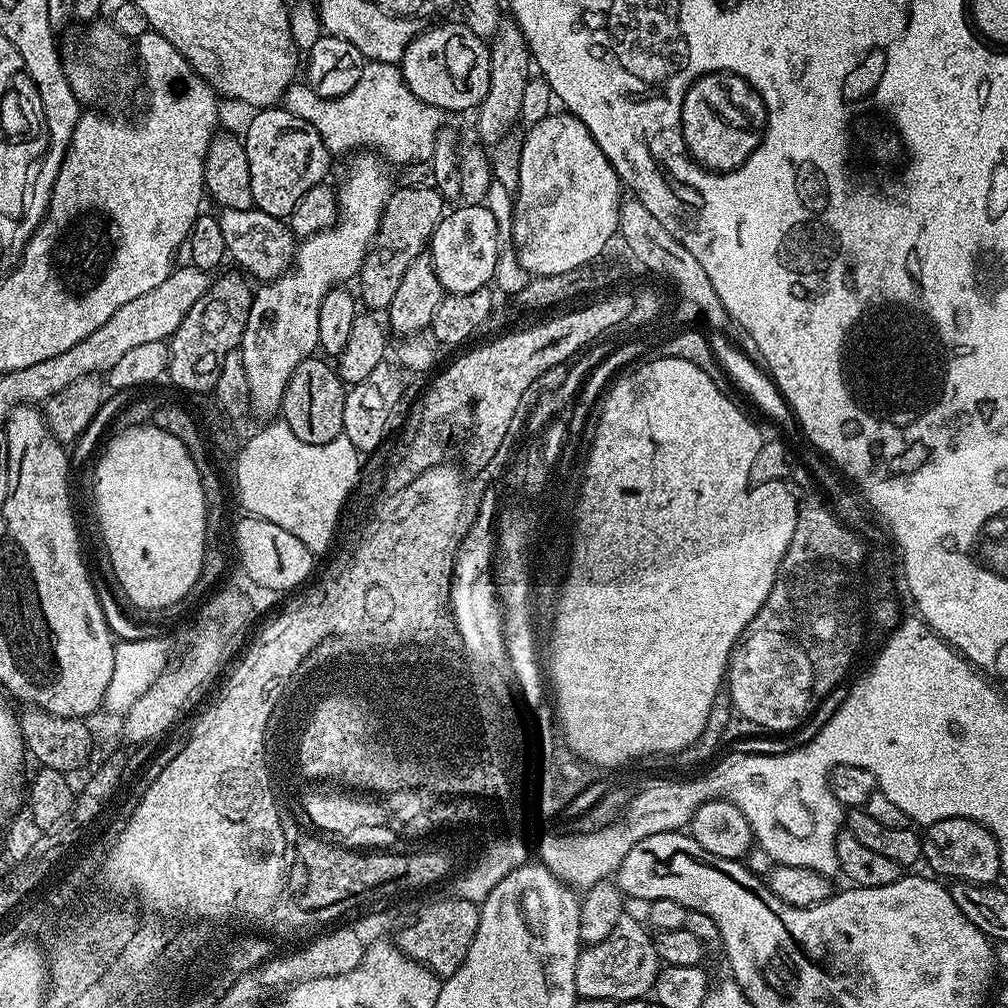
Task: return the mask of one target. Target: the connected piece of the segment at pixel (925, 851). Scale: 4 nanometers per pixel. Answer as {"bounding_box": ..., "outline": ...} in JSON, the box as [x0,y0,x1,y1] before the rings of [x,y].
{"bounding_box":[922,818,1001,885],"outline":[[[942,818],[942,822],[927,825],[922,832],[922,860],[925,865],[928,863],[929,870],[927,869],[927,871],[929,873],[948,882],[965,880],[971,884],[995,885],[1001,879],[998,842],[992,837],[990,830],[986,830],[978,822],[966,818]]]}

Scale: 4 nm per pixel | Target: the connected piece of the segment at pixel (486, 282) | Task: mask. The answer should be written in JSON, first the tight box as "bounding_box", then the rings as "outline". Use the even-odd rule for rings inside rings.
{"bounding_box":[430,204,502,294],"outline":[[[467,204],[449,211],[438,222],[430,241],[432,265],[438,274],[438,282],[448,294],[470,294],[470,290],[489,287],[496,275],[496,263],[502,251],[500,245],[500,224],[490,209],[481,204]]]}

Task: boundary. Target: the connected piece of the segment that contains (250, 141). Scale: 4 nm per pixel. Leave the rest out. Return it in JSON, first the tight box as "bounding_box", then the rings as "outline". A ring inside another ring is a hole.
{"bounding_box":[242,106,334,218],"outline":[[[284,106],[262,108],[253,116],[256,117],[249,122],[248,129],[242,132],[246,158],[250,162],[252,203],[266,214],[287,218],[306,190],[329,179],[328,167],[334,160],[314,126],[295,117]]]}

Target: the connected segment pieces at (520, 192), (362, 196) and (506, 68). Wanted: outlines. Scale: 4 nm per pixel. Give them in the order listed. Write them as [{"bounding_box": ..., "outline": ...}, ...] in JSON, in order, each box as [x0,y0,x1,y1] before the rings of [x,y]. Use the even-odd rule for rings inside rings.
[{"bounding_box":[512,110,622,277],"outline":[[[566,110],[553,111],[527,129],[524,141],[519,142],[520,165],[518,186],[514,195],[516,209],[512,212],[512,240],[514,251],[525,273],[533,277],[563,274],[575,267],[593,263],[596,255],[617,235],[620,227],[622,185],[620,176],[610,166],[602,146],[594,142],[590,130],[577,116]]]},{"bounding_box":[238,150,394,418],"outline":[[[360,150],[352,158],[348,169],[344,172],[344,181],[336,192],[338,205],[336,223],[325,232],[307,237],[297,247],[296,259],[283,276],[261,283],[260,288],[255,289],[250,306],[250,318],[246,318],[246,330],[242,334],[238,349],[242,354],[242,364],[246,366],[246,380],[250,382],[250,412],[253,417],[256,415],[272,418],[280,412],[284,391],[290,382],[290,374],[298,370],[298,362],[309,359],[315,353],[312,351],[320,348],[318,310],[322,307],[322,298],[326,298],[331,288],[347,285],[349,283],[347,280],[355,281],[359,277],[360,268],[380,225],[382,210],[394,191],[394,183],[392,184],[387,170],[384,169],[385,161],[375,151]]]},{"bounding_box":[475,19,533,146],"outline":[[[501,19],[495,35],[490,38],[492,65],[490,66],[490,90],[482,98],[479,108],[475,109],[476,128],[480,131],[479,143],[484,146],[496,146],[505,139],[504,136],[520,120],[522,94],[530,77],[530,65],[533,63],[532,51],[528,48],[522,30],[515,19]]]}]

